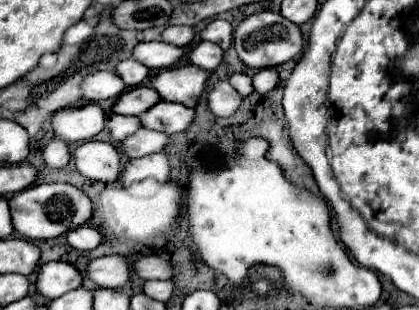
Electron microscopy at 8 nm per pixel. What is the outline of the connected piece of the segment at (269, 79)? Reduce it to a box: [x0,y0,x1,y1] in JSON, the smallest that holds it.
[252,69,278,93]

